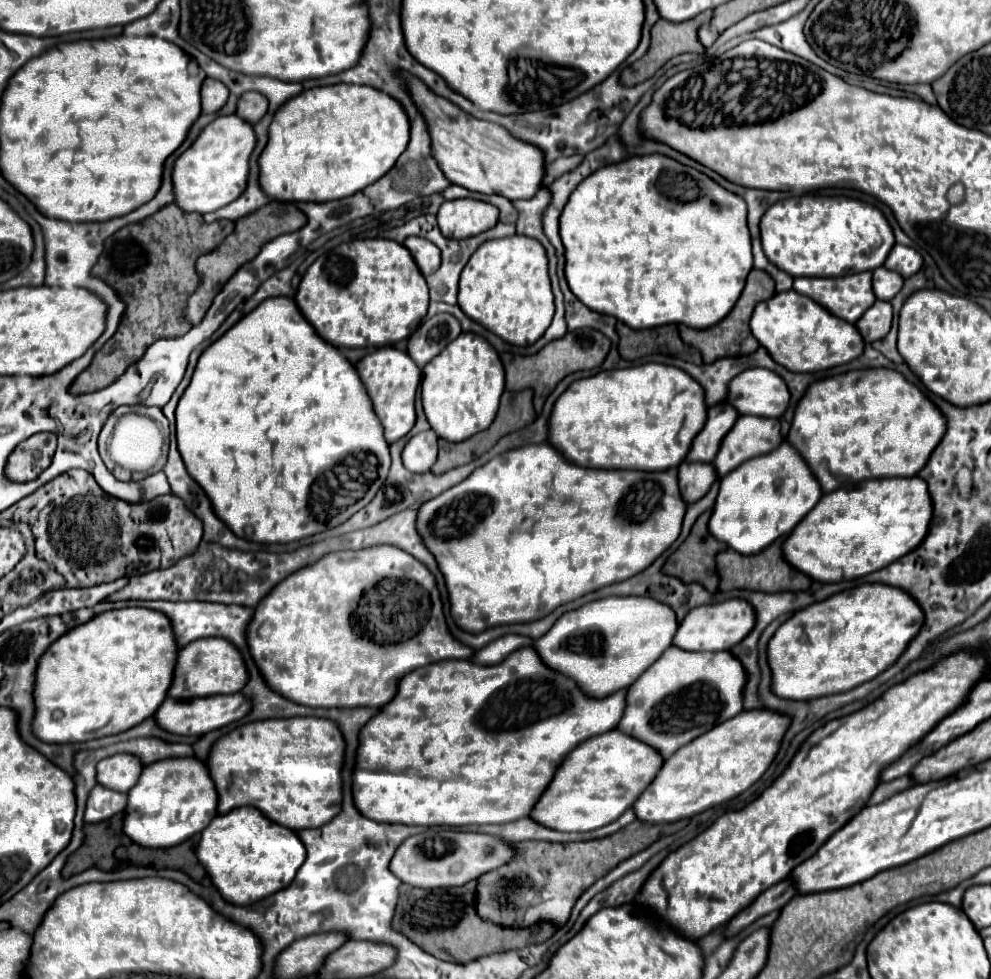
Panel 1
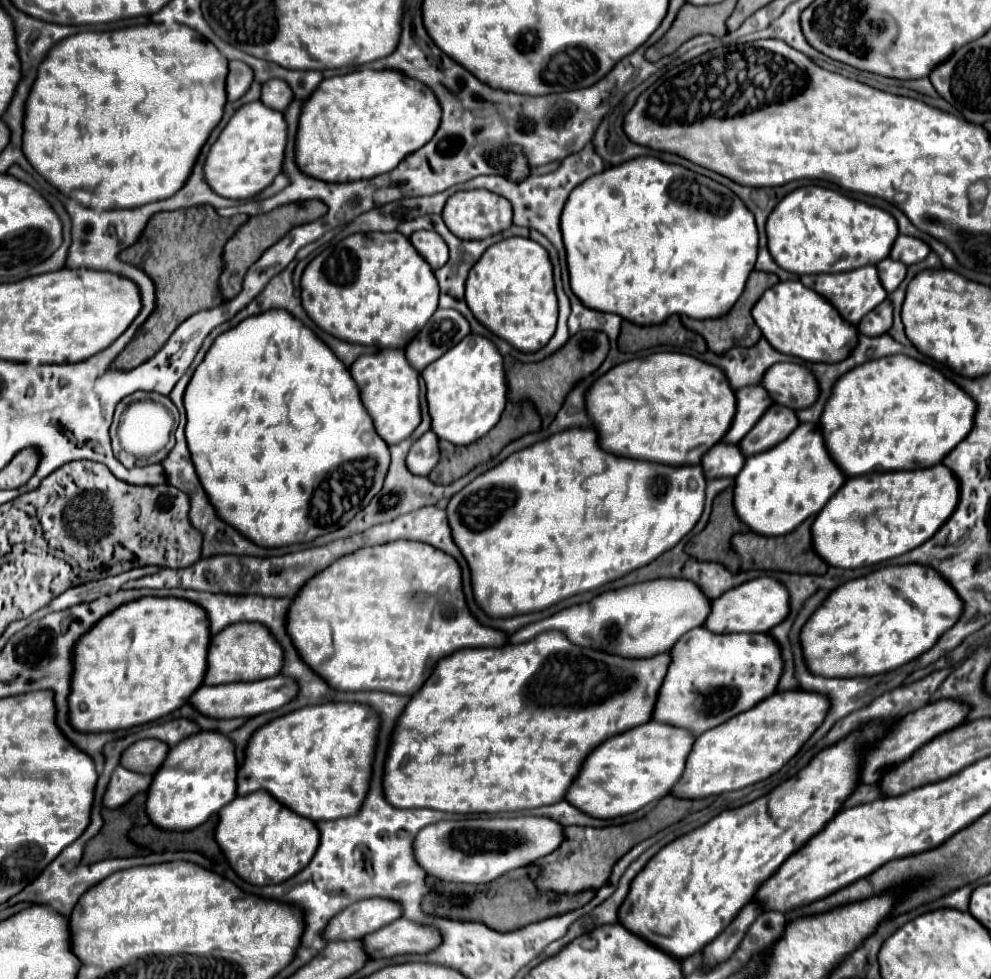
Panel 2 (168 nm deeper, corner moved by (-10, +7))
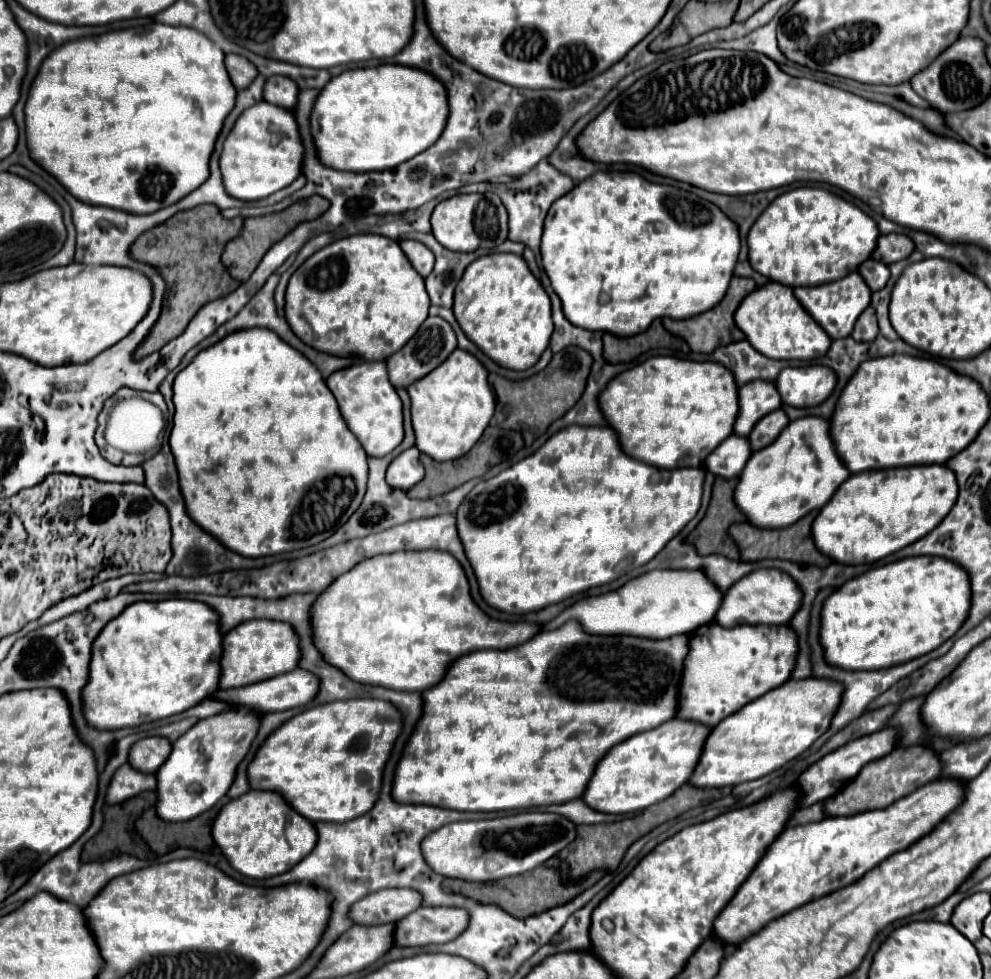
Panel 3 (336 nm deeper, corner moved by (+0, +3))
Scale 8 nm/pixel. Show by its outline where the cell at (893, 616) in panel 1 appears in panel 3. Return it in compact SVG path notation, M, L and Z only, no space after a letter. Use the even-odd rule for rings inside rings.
M903 557L849 579L823 603L821 645L827 661L847 671L883 669L937 649L967 619L969 583L967 573L943 557Z

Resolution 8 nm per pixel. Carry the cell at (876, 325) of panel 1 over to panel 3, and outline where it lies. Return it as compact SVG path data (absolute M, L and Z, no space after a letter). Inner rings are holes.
M867 307L865 313L859 315L859 321L855 323L855 329L853 329L851 337L855 341L873 341L877 335L879 335L879 327L877 327L875 309Z

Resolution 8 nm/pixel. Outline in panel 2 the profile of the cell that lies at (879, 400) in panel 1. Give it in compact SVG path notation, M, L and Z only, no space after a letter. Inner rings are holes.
M889 355L847 371L845 377L833 385L833 393L825 403L819 425L831 459L841 467L845 477L857 477L871 471L921 469L941 463L953 445L971 431L973 415L975 401L937 369L907 355Z

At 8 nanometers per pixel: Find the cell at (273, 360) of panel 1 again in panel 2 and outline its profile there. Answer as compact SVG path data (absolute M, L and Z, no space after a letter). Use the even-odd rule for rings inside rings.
M271 309L269 313L259 313L243 319L237 327L221 333L211 349L207 351L203 363L195 369L187 389L185 389L185 411L187 411L187 425L185 425L185 437L191 451L193 465L197 469L199 481L203 489L209 495L209 501L217 509L219 517L241 531L247 539L261 547L283 547L291 543L307 543L313 541L319 535L325 535L333 529L339 529L347 521L355 517L357 511L361 511L369 501L381 491L389 463L391 453L389 445L377 437L377 431L373 429L373 419L369 417L367 409L361 401L361 391L357 389L357 383L353 381L349 367L343 365L343 361L331 351L331 347L321 341L307 325L297 321L291 313L285 313L283 309Z

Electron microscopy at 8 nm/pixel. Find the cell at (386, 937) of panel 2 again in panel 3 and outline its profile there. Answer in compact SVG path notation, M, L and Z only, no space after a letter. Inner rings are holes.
M419 907L397 923L395 945L447 943L459 937L469 925L469 913L461 907Z

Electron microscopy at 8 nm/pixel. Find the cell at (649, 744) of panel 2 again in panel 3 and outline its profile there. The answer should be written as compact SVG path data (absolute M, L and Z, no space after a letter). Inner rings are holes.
M675 717L655 729L629 737L599 761L583 799L589 807L603 813L641 811L667 799L693 775L709 733L709 725Z

